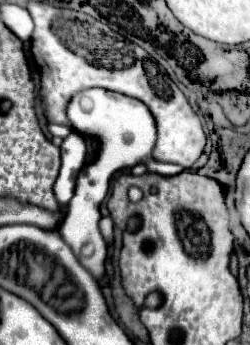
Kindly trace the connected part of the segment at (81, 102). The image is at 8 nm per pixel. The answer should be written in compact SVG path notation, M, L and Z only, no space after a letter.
M89 88L83 90L81 94L71 96L65 112L69 124L73 124L77 132L99 138L101 146L97 160L93 164L87 164L79 172L75 196L67 206L67 214L59 226L59 234L65 240L65 244L69 244L77 260L99 280L105 274L105 258L107 258L107 244L99 232L99 220L101 220L99 204L107 196L107 186L113 174L125 168L133 168L137 164L143 164L147 166L149 172L161 176L175 176L185 168L177 164L165 164L153 158L153 148L157 138L155 118L151 116L151 110L147 110L147 106L135 98L117 92L107 92L103 88Z

